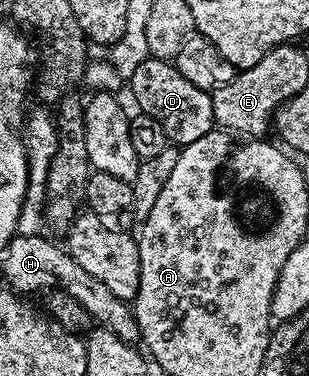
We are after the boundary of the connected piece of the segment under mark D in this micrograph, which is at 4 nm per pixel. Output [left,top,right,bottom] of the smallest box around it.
[128,58,215,147]

